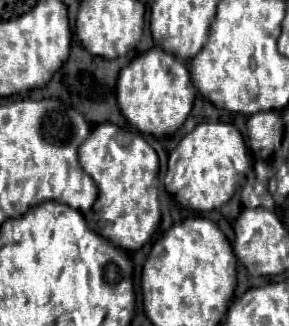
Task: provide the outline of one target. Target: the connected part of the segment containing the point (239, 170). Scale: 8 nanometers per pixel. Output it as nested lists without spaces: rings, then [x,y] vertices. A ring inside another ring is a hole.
[[[201,123],[185,135],[185,139],[169,153],[163,184],[169,194],[183,207],[195,211],[213,211],[223,207],[242,185],[252,159],[239,129],[231,123]]]

